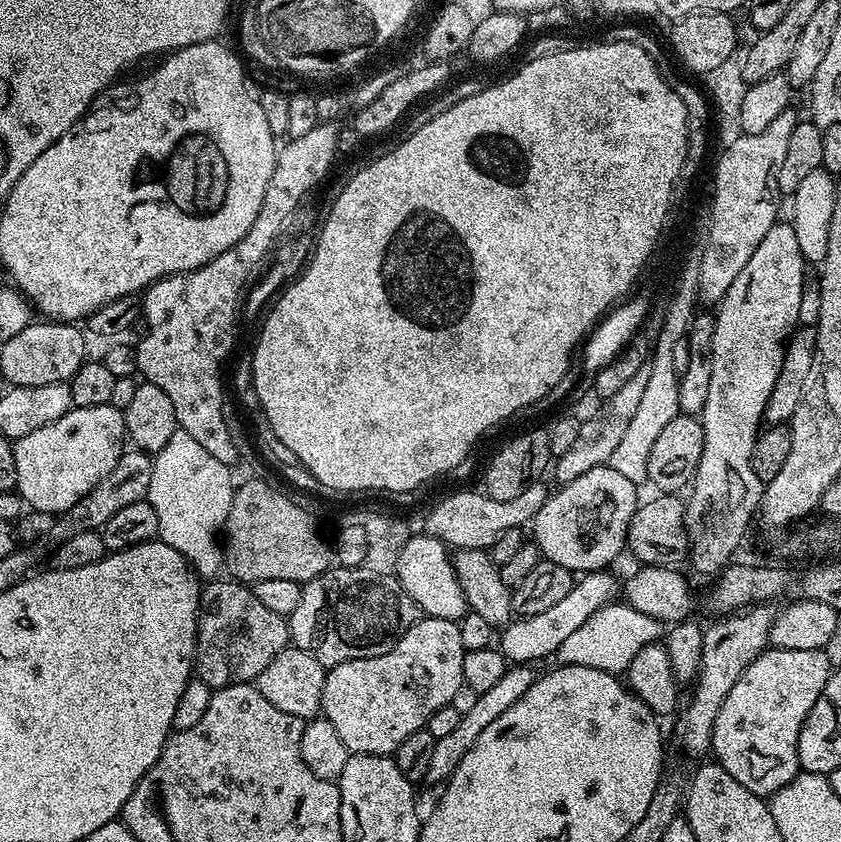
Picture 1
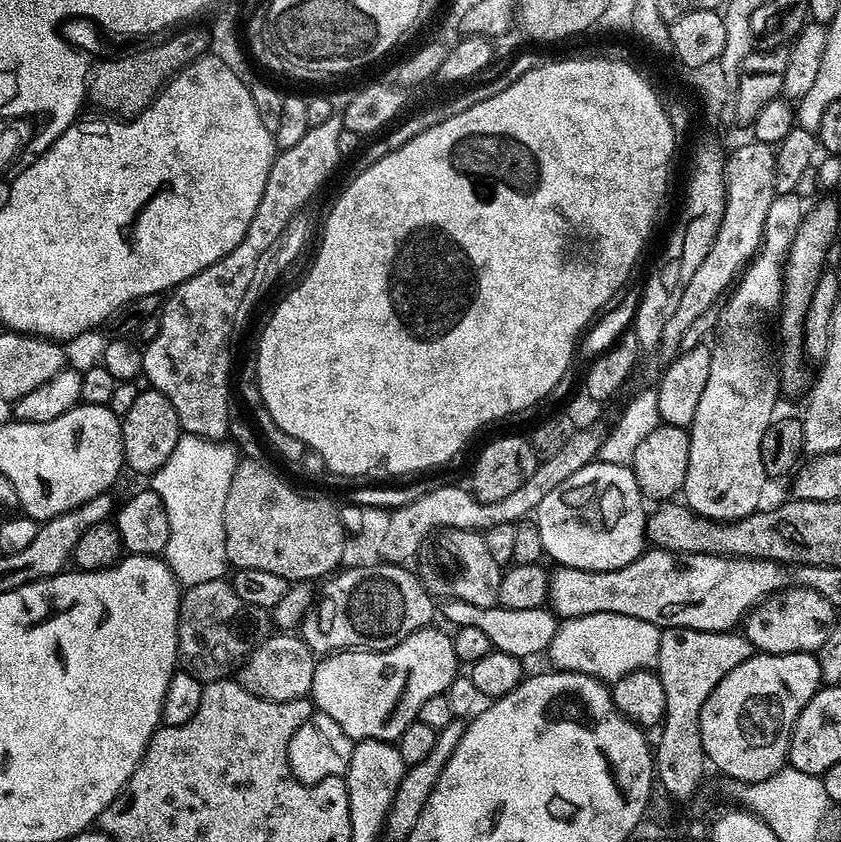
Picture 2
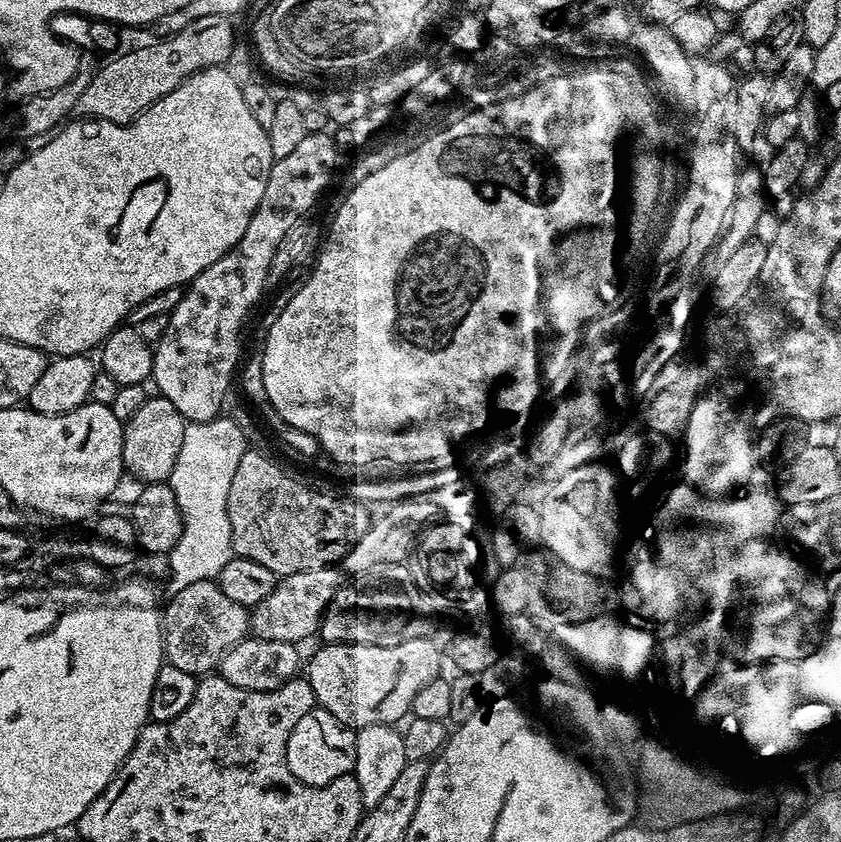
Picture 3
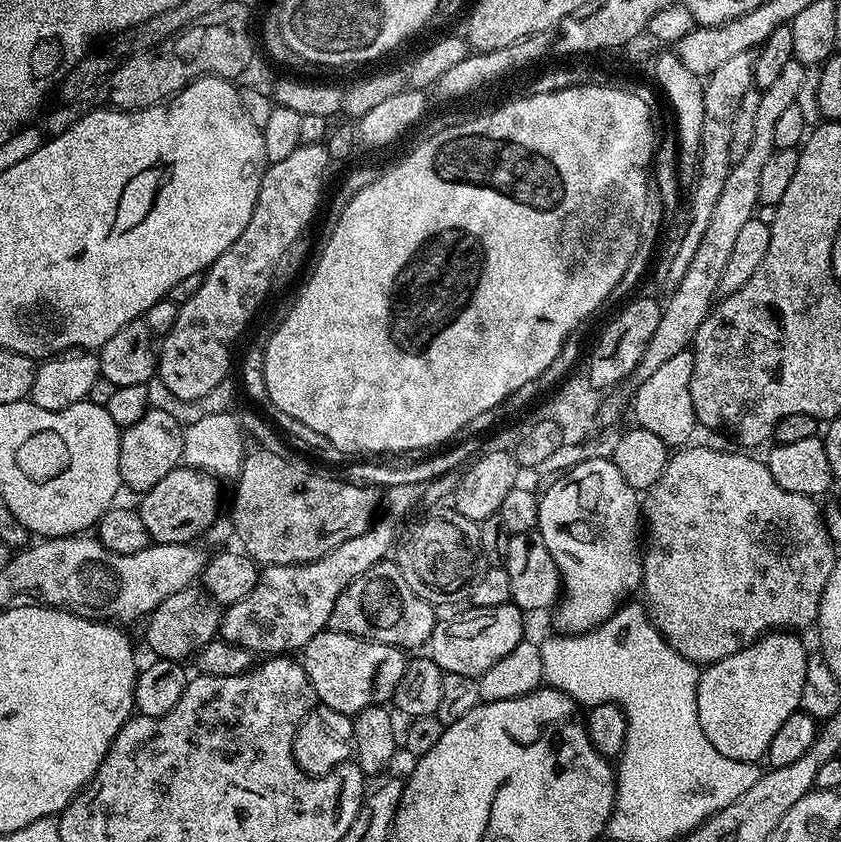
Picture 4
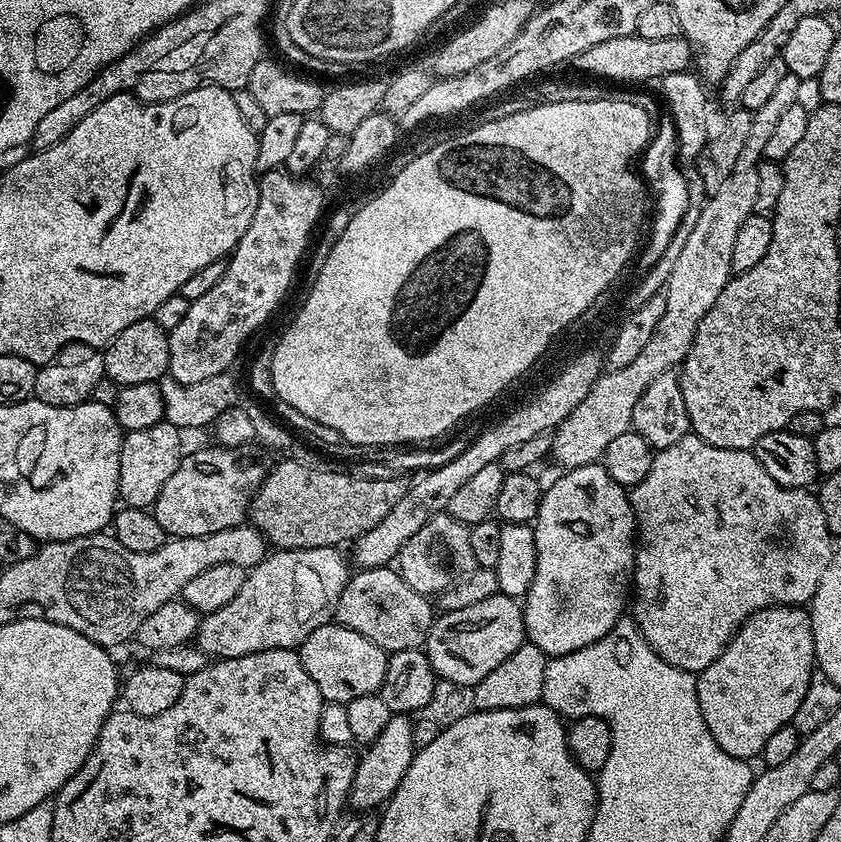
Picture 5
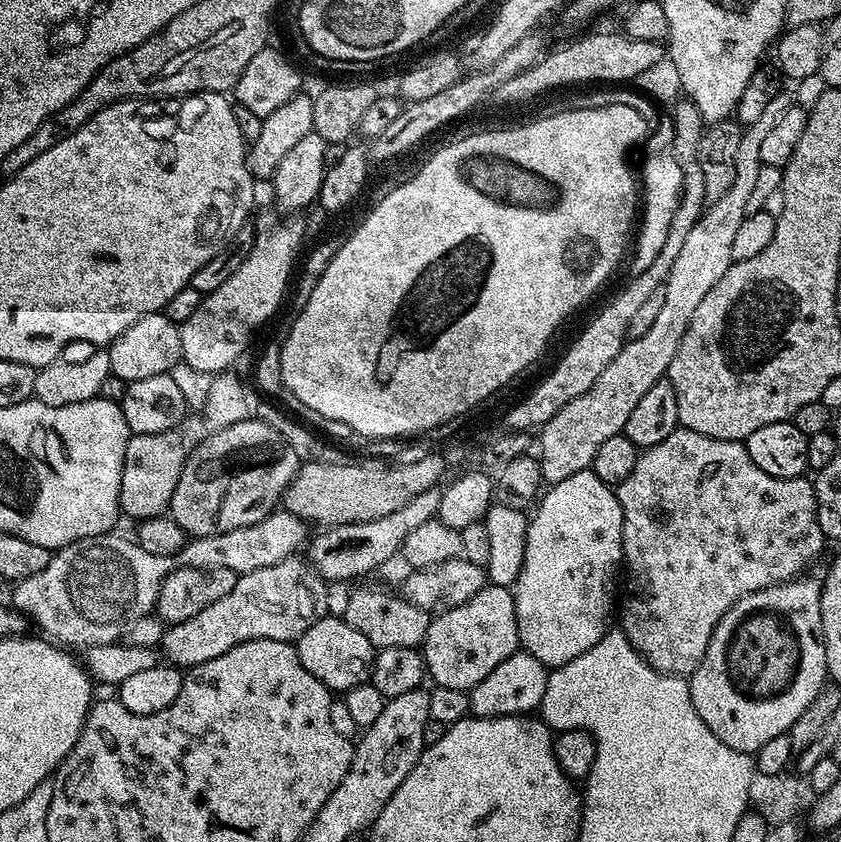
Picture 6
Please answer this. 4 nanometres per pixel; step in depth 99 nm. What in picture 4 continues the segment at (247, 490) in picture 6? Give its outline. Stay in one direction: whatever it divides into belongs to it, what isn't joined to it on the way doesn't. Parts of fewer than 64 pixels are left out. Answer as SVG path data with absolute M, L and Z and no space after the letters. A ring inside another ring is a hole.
M181 466L170 470L158 486L143 493L139 497L138 511L149 541L153 544L192 544L200 540L221 515L220 492L211 482L199 469Z

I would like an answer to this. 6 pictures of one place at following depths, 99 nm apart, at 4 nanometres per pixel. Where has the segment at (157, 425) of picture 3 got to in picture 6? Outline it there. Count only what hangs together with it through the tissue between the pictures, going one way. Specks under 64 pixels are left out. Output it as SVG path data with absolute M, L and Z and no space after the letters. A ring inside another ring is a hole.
M173 430L158 434L129 435L120 487L120 511L125 517L133 516L133 521L139 522L168 512L174 486L178 486L178 478L182 478L184 463L188 461L189 449L184 448L180 434Z

